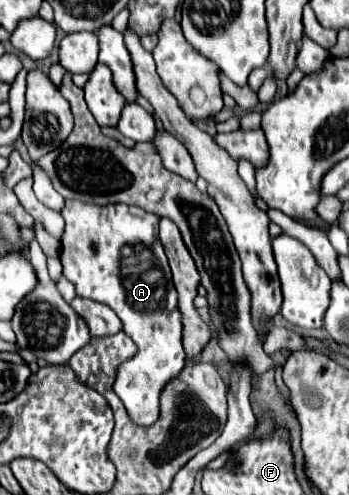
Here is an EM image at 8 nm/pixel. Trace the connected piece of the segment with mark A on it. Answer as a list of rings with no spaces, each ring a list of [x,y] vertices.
[[[66,200],[62,208],[62,218],[66,222],[62,234],[62,252],[60,252],[64,276],[74,284],[76,296],[90,298],[110,306],[116,312],[116,316],[122,320],[124,332],[138,346],[138,354],[118,368],[114,392],[126,404],[128,416],[136,424],[152,424],[158,418],[160,390],[170,378],[178,376],[178,372],[186,364],[186,352],[182,348],[184,324],[178,308],[178,292],[172,284],[168,260],[158,240],[158,216],[148,214],[142,208],[130,204],[98,206],[98,204],[84,204],[80,200]]]

